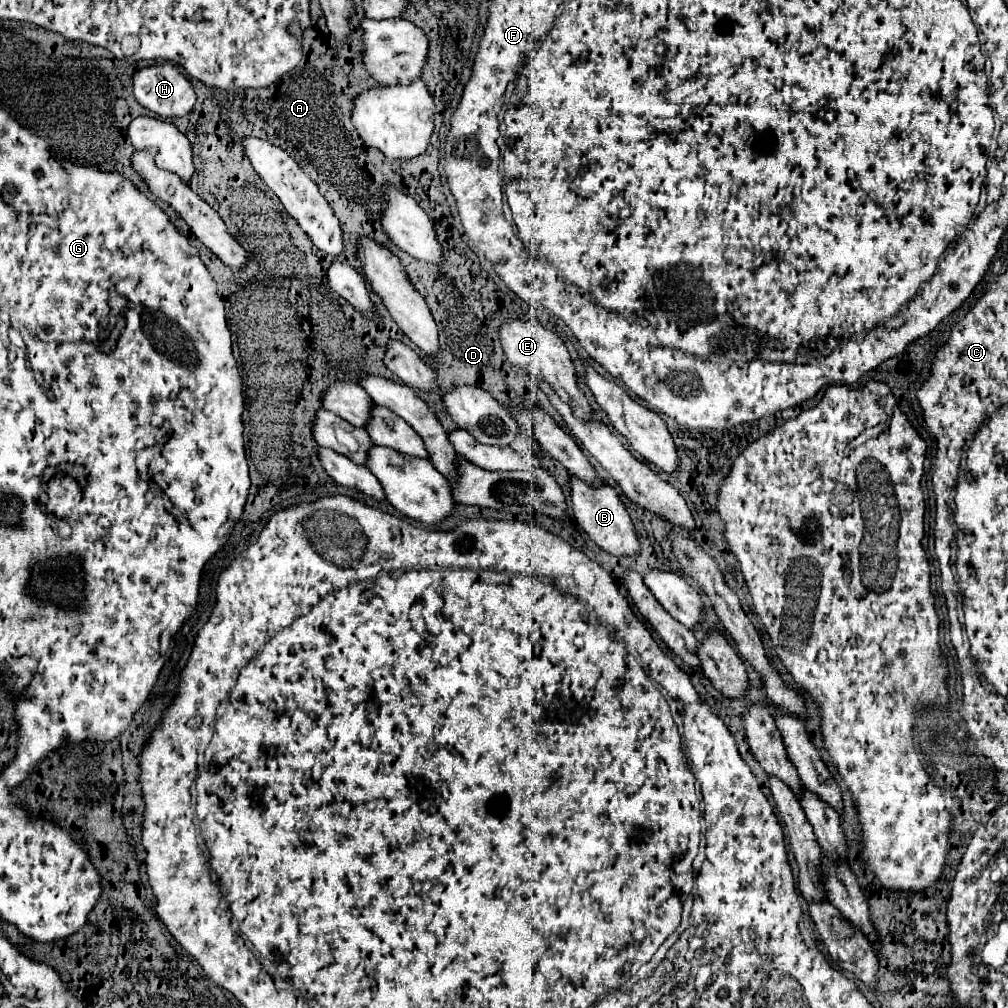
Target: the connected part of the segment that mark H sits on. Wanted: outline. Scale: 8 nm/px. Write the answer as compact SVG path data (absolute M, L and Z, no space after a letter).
M155 64L135 72L133 94L143 108L161 118L185 116L195 106L195 90L175 64Z

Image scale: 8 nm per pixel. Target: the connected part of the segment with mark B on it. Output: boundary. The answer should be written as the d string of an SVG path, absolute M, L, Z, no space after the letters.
M571 478L571 502L573 502L573 512L575 520L581 524L581 528L587 532L587 536L605 552L613 556L637 556L641 552L637 532L633 528L633 522L619 498L619 494L603 484L599 488L591 488L579 478Z

